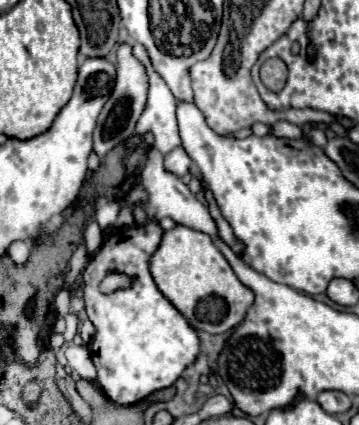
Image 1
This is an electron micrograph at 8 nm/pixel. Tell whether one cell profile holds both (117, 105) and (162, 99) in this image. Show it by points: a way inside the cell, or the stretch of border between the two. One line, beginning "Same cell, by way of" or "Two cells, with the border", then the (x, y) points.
Two cells, with the border (130, 42), (132, 47), (132, 54), (144, 65), (148, 77), (146, 107), (144, 108), (144, 111), (142, 112), (140, 119), (136, 122), (135, 133)

